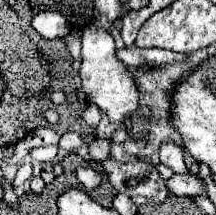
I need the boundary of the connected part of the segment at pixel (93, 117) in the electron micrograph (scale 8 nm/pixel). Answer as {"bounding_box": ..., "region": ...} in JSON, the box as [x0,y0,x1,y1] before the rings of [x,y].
{"bounding_box":[83,104,102,130],"region":[[[89,104],[83,112],[84,121],[94,130],[97,128],[101,120],[101,116],[102,112],[95,104]]]}

